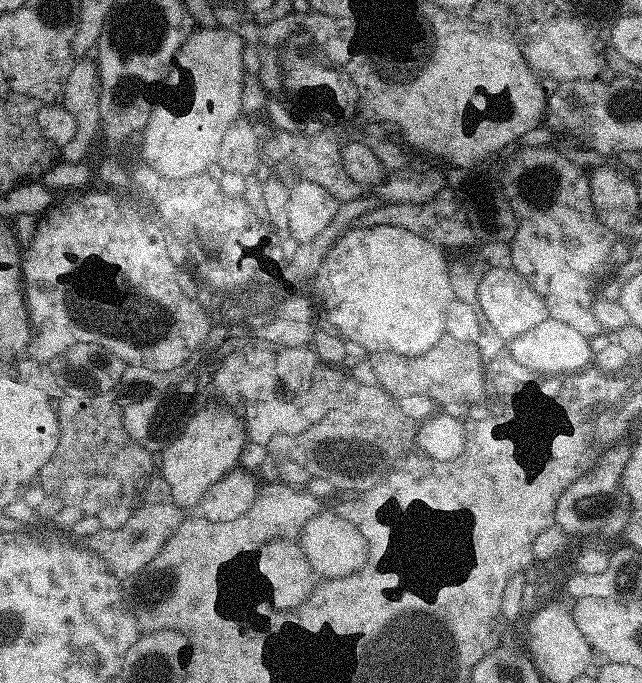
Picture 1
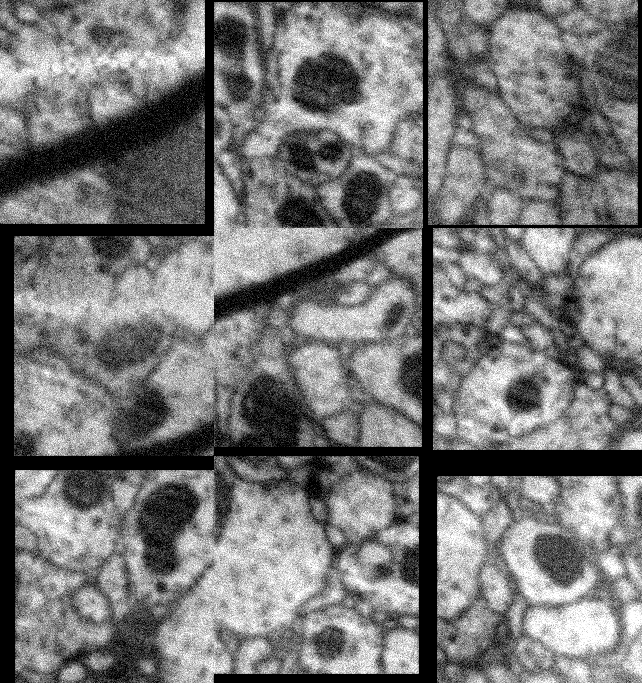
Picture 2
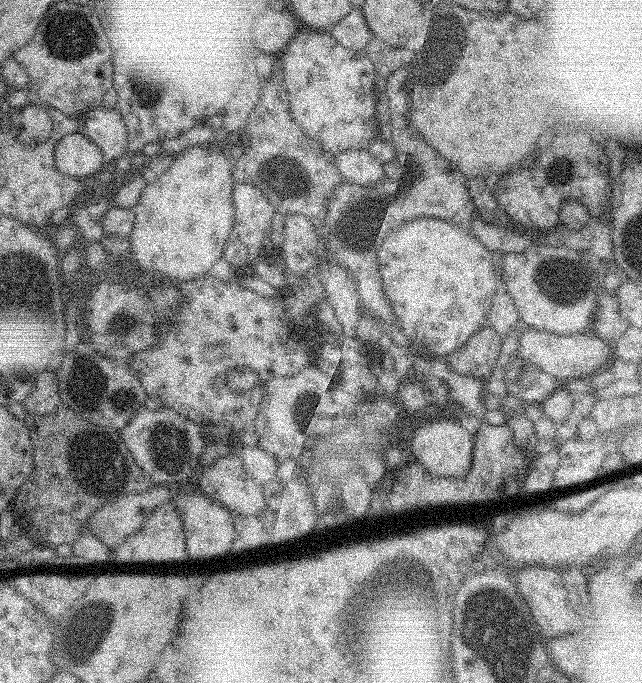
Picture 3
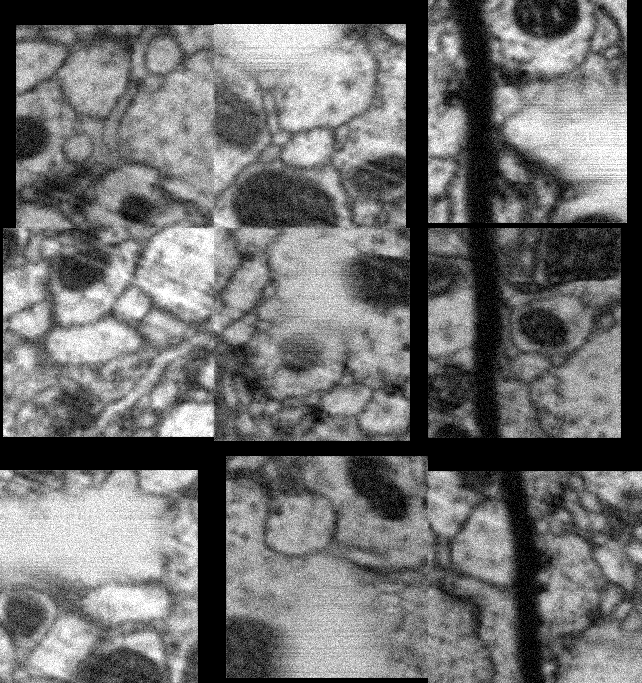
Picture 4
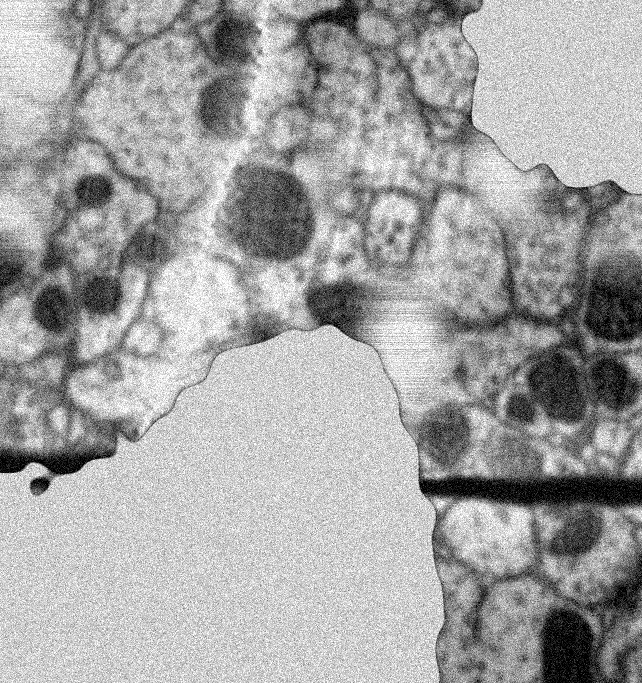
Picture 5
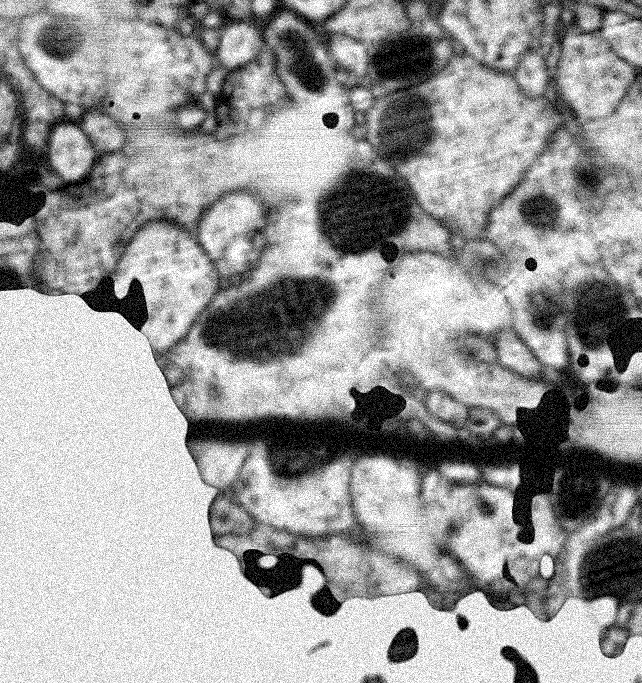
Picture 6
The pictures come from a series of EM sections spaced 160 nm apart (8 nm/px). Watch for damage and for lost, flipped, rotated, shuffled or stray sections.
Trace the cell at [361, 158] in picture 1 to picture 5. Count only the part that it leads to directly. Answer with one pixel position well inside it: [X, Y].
[287, 129]

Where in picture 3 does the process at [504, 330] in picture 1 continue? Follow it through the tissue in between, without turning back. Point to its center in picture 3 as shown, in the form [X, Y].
[556, 292]

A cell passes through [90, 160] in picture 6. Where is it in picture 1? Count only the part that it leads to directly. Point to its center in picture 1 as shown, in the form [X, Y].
[58, 125]

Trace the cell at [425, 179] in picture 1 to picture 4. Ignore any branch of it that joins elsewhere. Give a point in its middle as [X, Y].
[402, 305]

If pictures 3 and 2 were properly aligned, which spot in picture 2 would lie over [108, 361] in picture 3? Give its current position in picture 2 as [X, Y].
[317, 115]

